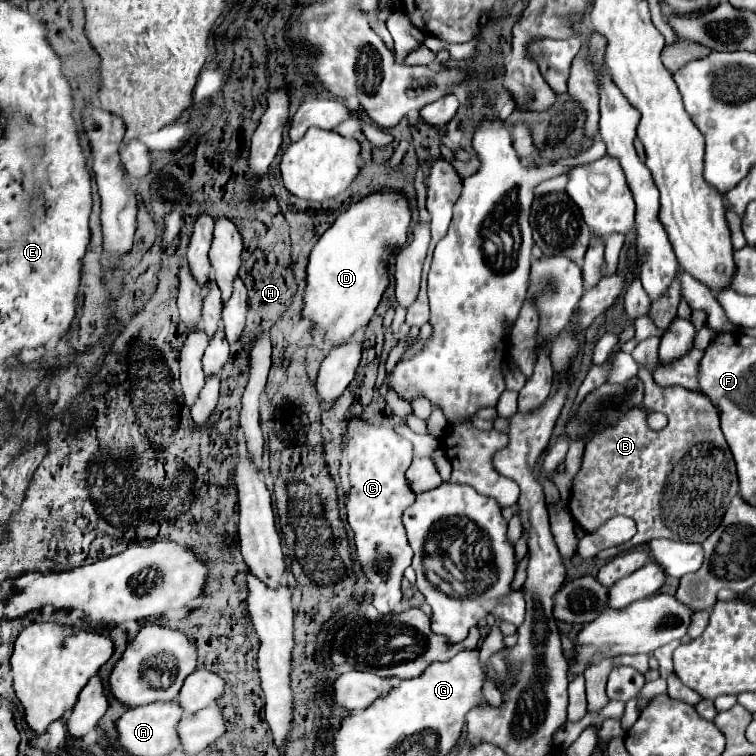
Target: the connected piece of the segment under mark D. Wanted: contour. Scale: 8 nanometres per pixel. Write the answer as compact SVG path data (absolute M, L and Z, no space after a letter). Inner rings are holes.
M382 188L352 204L320 236L308 262L302 318L310 318L316 328L326 328L330 344L346 342L354 330L364 330L370 322L388 288L388 260L398 246L406 244L410 224L408 198L396 188Z

